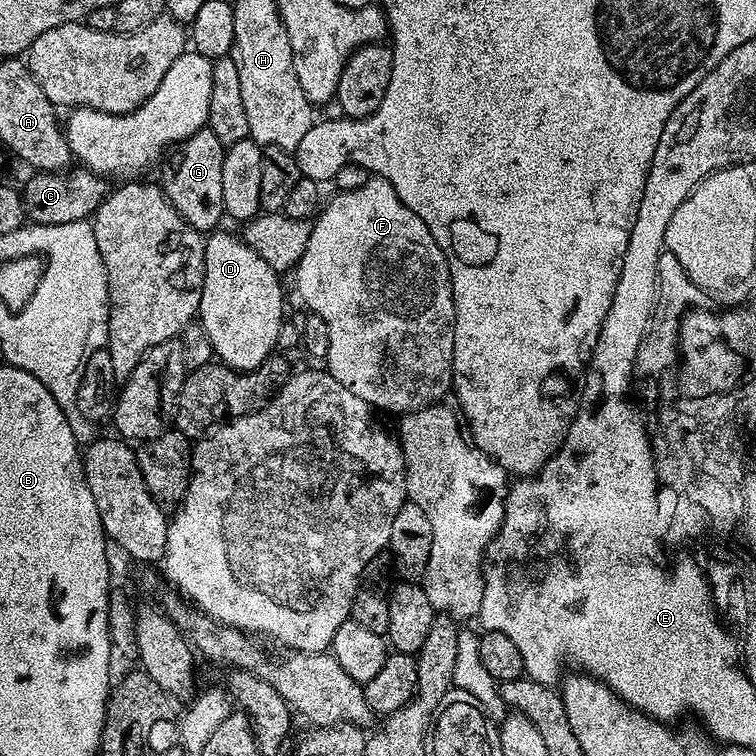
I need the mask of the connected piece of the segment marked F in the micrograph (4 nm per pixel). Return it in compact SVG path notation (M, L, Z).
M379 178L369 179L366 186L358 190L340 192L332 201L325 203L321 207L318 215L312 224L310 242L306 242L306 250L302 258L296 264L294 277L296 276L296 292L300 295L300 300L305 304L308 312L318 314L326 322L330 330L330 350L326 357L326 371L339 384L346 386L350 394L358 394L362 402L371 404L373 409L381 410L386 408L390 412L400 412L407 414L417 412L420 408L429 408L431 404L441 403L445 399L444 395L452 392L452 363L454 362L454 326L456 325L456 311L454 310L454 298L452 297L452 279L448 269L448 259L446 254L438 246L434 234L426 226L414 210L410 210L394 194L394 186L390 182Z

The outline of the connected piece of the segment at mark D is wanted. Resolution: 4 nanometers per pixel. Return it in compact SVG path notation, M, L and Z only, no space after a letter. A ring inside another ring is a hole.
M213 231L204 241L204 281L202 282L202 298L200 299L198 322L204 327L206 334L210 334L210 342L214 342L214 350L216 351L215 359L219 363L228 364L232 368L237 368L239 372L252 372L254 369L260 368L262 362L277 351L278 330L286 322L286 316L284 316L284 288L280 285L281 277L277 272L243 238L239 235L231 236L228 232L220 231Z

